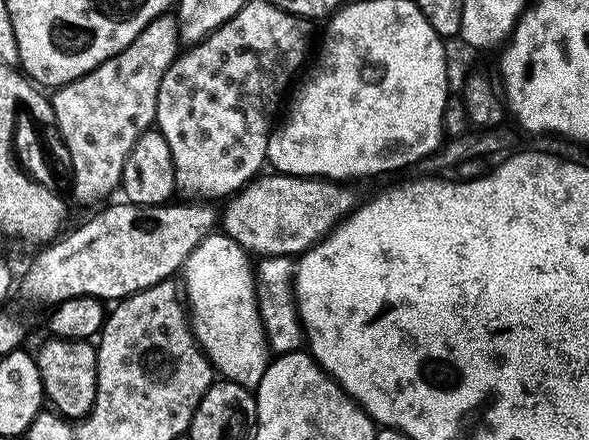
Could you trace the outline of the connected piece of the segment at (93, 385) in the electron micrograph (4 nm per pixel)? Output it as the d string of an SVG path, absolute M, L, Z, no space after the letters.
M50 336L48 340L35 353L48 404L50 401L53 404L50 406L66 419L86 417L93 409L99 388L98 350L92 340L76 341L55 336Z

